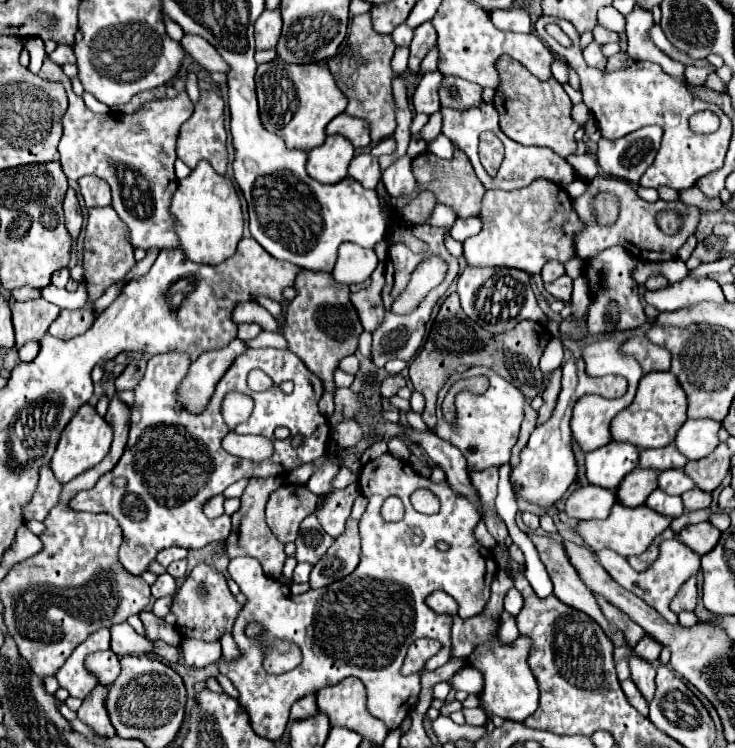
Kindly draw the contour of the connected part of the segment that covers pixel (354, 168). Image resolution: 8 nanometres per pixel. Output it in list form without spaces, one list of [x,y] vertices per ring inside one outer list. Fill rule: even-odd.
[[[358,154],[354,156],[354,160],[350,162],[348,174],[358,180],[364,188],[376,188],[380,182],[380,164],[378,158],[372,154]]]

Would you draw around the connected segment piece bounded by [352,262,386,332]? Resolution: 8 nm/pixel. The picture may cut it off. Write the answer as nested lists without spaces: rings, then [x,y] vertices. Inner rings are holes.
[[[380,262],[380,266],[374,270],[372,284],[352,292],[352,304],[356,306],[360,322],[366,332],[374,332],[386,316],[386,306],[382,302],[382,288],[384,288],[384,264]]]

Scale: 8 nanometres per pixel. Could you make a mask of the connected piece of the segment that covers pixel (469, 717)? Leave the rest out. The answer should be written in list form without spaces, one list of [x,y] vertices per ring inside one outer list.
[[[470,708],[470,710],[462,710],[462,712],[464,712],[466,722],[472,724],[472,726],[484,726],[486,720],[488,720],[482,708]]]

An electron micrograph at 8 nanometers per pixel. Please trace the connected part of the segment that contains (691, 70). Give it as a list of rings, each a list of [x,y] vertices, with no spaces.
[[[688,66],[688,68],[686,68],[688,82],[692,82],[692,84],[706,84],[706,78],[708,78],[712,72],[716,72],[716,66],[704,66],[704,68]]]

